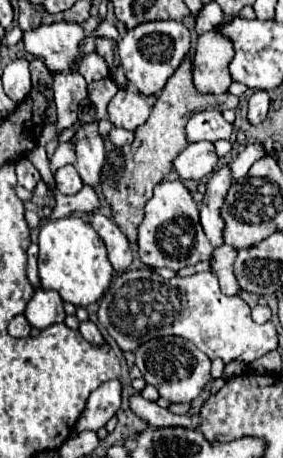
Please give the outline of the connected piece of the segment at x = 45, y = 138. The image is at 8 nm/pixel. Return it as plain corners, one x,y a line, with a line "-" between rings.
55,74
53,78
53,100
57,108
57,122
47,124
41,132
39,144
45,146
49,140
57,138
59,132
71,128
77,122
79,102
87,98
87,82
81,74

